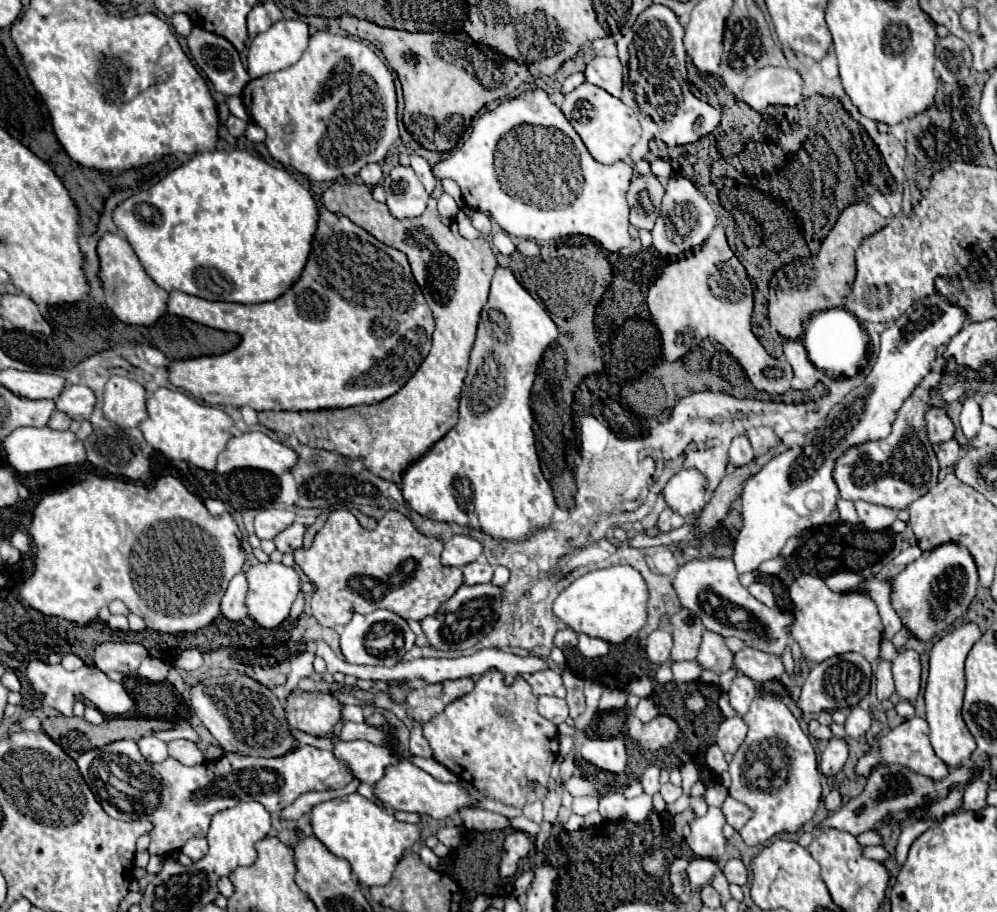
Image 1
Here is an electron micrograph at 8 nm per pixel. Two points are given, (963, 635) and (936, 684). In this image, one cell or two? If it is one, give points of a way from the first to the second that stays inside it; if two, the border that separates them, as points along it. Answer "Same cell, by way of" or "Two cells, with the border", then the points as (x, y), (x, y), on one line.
Same cell, by way of (940, 652)

